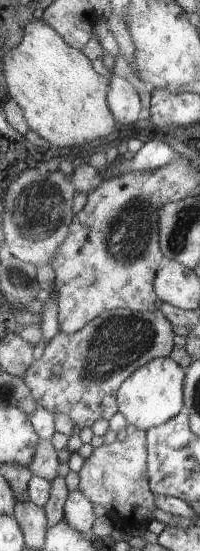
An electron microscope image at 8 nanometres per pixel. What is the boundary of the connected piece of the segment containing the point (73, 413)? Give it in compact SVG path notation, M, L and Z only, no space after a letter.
M129 309L107 310L99 318L87 323L81 331L73 334L59 331L59 334L49 341L41 358L33 361L33 364L27 368L22 379L27 383L37 407L45 408L51 414L66 414L81 429L85 426L92 427L97 420L109 420L117 412L118 400L115 400L115 394L117 390L121 390L119 388L122 386L121 382L125 383L133 372L137 372L147 362L176 354L177 339L173 333L173 325L160 310L155 312Z

